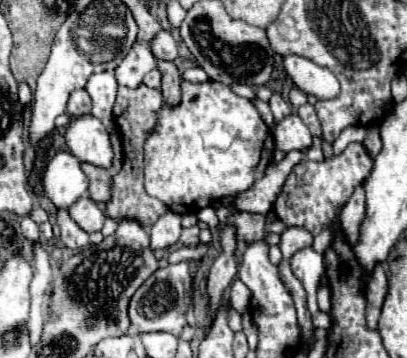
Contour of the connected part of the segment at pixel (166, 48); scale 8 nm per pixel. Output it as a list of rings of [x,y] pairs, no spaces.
[[[161,30],[155,36],[155,40],[151,42],[151,50],[157,58],[163,58],[163,60],[175,60],[177,58],[177,42],[165,30]]]

